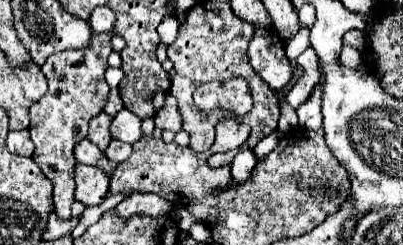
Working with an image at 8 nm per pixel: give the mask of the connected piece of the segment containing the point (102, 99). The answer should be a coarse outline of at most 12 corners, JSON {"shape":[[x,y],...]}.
{"shape":[[112,32],[52,54],[30,106],[32,158],[70,218],[74,144],[110,86]]}

